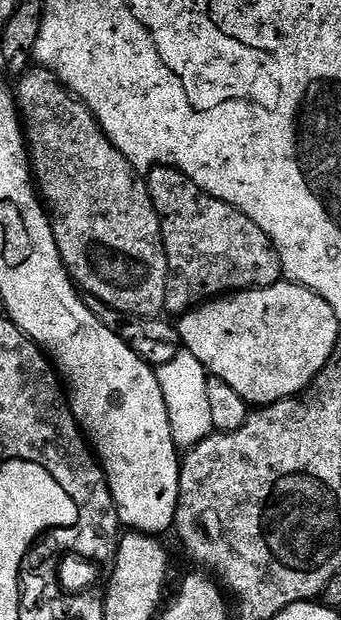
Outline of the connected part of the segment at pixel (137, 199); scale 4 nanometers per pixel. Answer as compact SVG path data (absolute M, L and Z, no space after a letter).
M34 67L21 74L19 81L22 82L16 85L16 100L22 119L22 128L26 134L30 167L34 174L36 188L46 206L46 212L50 214L50 226L54 232L56 247L60 251L62 262L66 264L70 278L83 294L90 293L95 296L107 310L115 309L118 313L139 313L138 317L142 319L157 318L164 310L164 291L168 283L168 259L162 242L162 219L152 203L145 180L140 176L139 170L134 169L132 163L128 163L128 159L120 155L120 151L116 151L116 147L104 135L100 123L92 115L89 107L79 97L74 96L53 73L47 73L41 67Z

